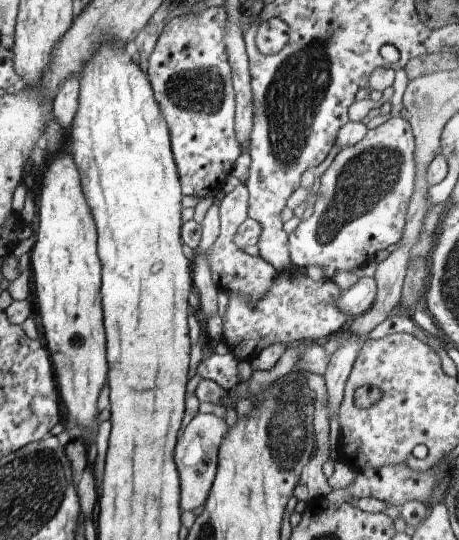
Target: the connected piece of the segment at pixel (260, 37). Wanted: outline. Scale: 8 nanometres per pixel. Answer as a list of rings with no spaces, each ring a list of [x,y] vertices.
[[[280,17],[266,18],[257,26],[254,42],[260,54],[278,54],[288,42],[288,25]]]

